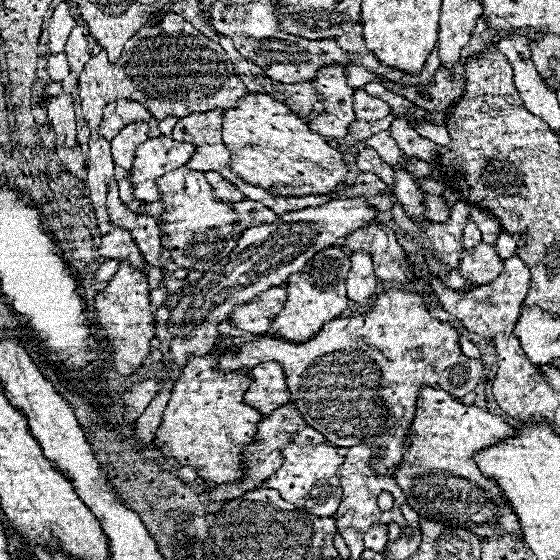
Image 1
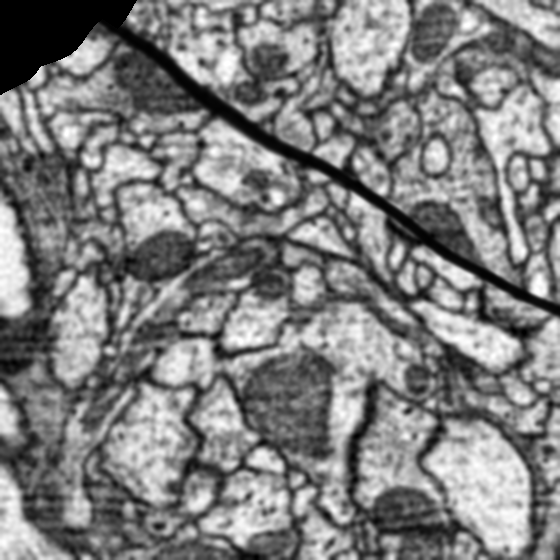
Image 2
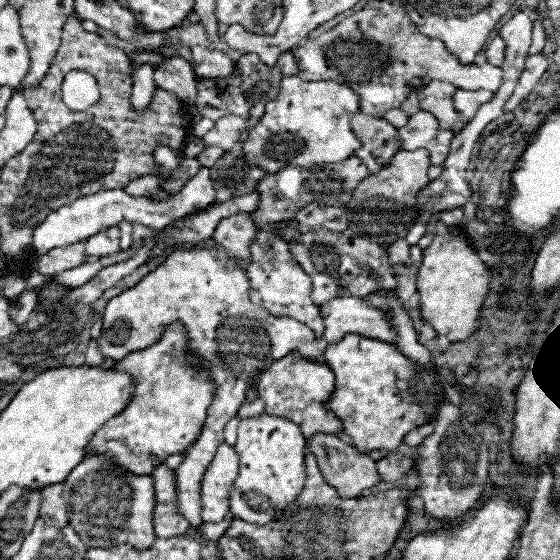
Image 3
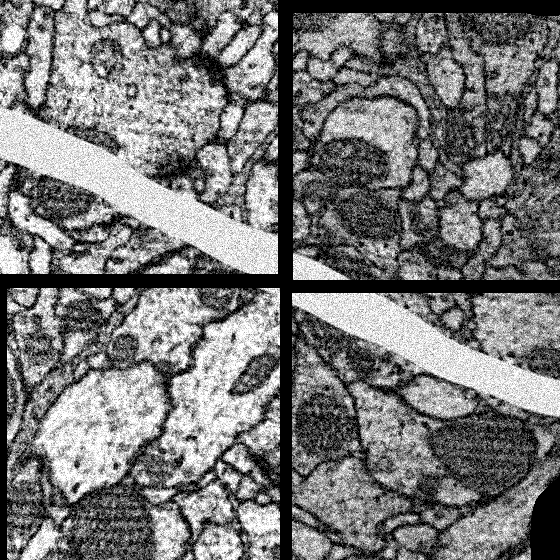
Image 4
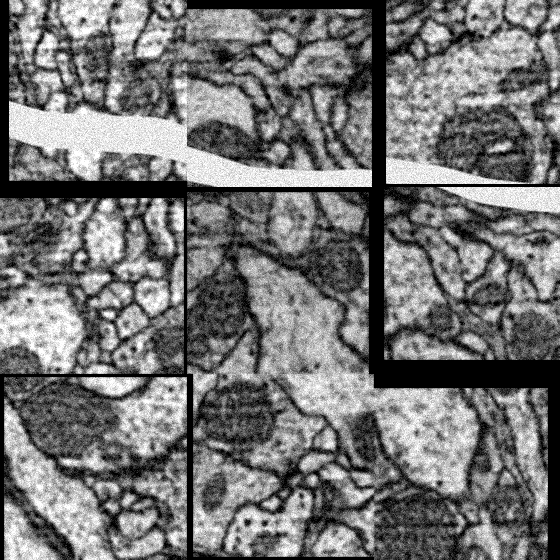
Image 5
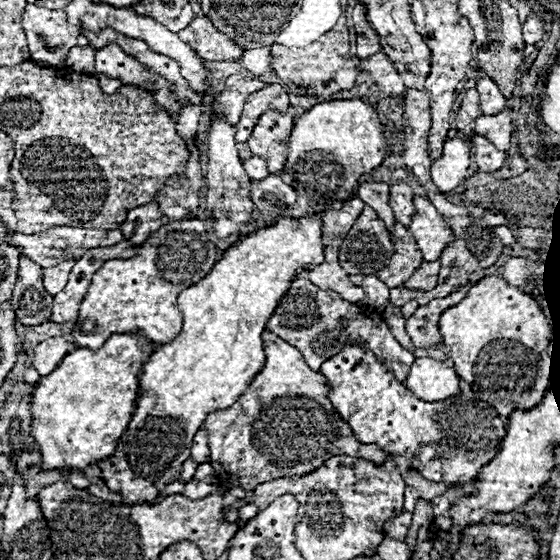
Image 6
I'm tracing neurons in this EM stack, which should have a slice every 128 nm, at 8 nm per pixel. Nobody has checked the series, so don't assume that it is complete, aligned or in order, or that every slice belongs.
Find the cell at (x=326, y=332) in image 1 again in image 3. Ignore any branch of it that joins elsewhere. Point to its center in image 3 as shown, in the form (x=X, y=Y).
(x=205, y=288)

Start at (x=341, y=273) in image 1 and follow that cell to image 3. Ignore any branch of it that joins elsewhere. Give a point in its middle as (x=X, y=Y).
(x=276, y=282)

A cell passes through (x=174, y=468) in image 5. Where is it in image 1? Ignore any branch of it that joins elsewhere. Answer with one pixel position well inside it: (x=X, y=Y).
(x=268, y=395)

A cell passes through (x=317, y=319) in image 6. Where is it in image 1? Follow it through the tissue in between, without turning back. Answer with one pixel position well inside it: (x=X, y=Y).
(x=256, y=316)

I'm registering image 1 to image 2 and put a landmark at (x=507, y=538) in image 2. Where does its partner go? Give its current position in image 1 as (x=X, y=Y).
(x=546, y=529)

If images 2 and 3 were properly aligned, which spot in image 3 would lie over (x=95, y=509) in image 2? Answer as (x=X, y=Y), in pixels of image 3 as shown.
(x=415, y=465)

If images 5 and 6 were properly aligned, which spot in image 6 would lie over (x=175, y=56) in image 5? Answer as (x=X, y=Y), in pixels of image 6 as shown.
(x=358, y=100)

